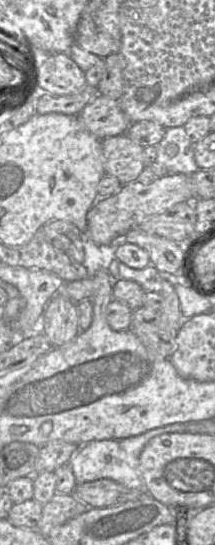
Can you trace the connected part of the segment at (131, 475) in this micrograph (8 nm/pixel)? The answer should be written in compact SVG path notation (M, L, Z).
M174 423L132 437L90 441L78 445L68 464L73 471L77 484L98 479L109 479L127 488L143 489L139 456L144 446L155 436L165 433L183 433L185 431L186 423Z

